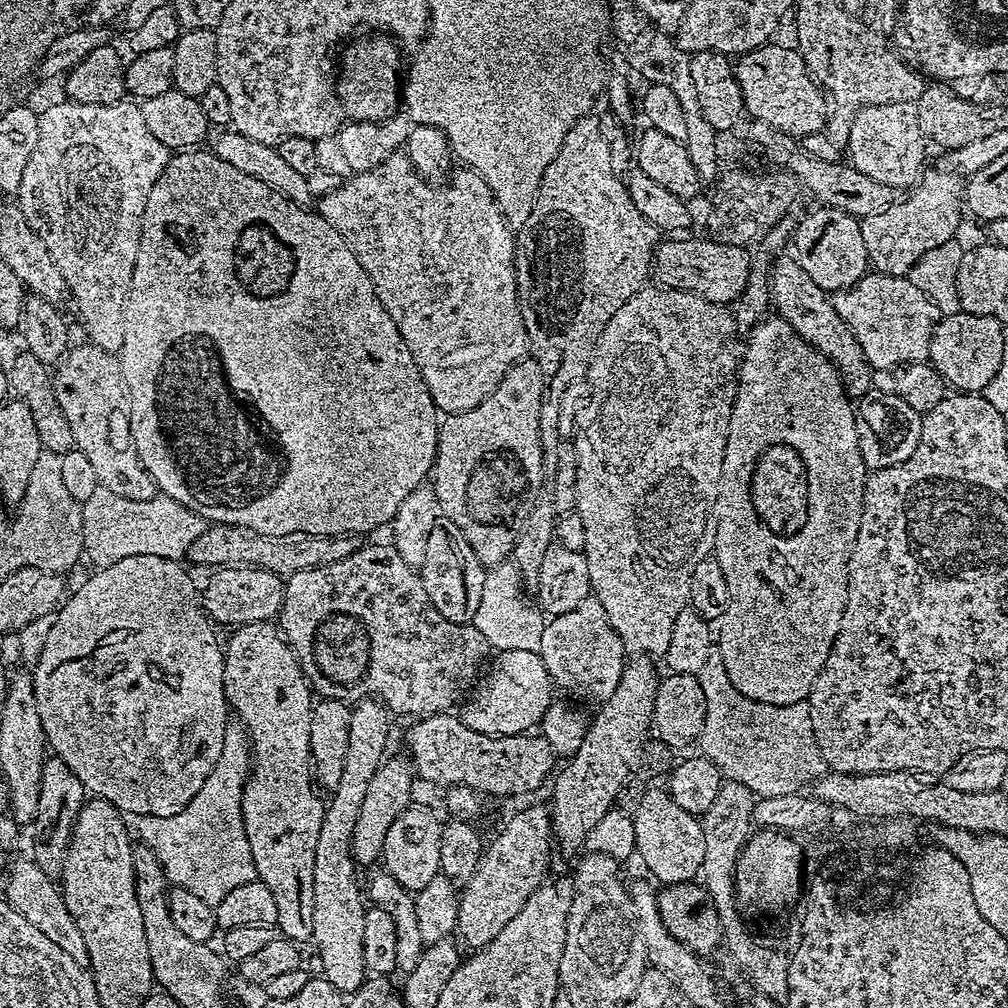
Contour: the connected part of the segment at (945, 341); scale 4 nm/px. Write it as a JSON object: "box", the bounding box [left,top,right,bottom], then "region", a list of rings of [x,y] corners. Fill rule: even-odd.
{"box":[927,310,1003,390],"region":[[[961,310],[951,317],[952,324],[942,323],[935,333],[934,342],[929,346],[927,359],[944,373],[949,385],[957,384],[957,389],[981,390],[994,378],[1003,358],[1003,327],[1001,321],[992,316],[974,316]]]}

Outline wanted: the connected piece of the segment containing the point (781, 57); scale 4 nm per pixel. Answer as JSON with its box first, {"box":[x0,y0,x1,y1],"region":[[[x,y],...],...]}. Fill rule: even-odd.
{"box":[734,42,828,138],"region":[[[777,42],[751,48],[735,61],[734,75],[744,99],[743,111],[753,120],[761,120],[786,135],[807,138],[819,133],[826,120],[828,102],[819,84],[813,80],[795,47],[783,48]]]}

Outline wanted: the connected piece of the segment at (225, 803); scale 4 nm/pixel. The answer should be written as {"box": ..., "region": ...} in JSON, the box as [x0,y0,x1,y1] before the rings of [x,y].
{"box":[140,731,252,906],"region":[[[243,731],[227,732],[222,736],[224,749],[220,757],[205,774],[200,789],[189,798],[188,805],[169,816],[144,816],[140,820],[140,832],[155,848],[165,873],[175,883],[177,880],[190,887],[187,889],[195,890],[213,906],[219,904],[233,884],[239,884],[249,875],[252,863],[250,842],[240,813],[242,779],[246,774],[244,766],[250,760],[250,744]]]}

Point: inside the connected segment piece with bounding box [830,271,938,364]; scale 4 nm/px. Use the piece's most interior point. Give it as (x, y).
(877, 300)

